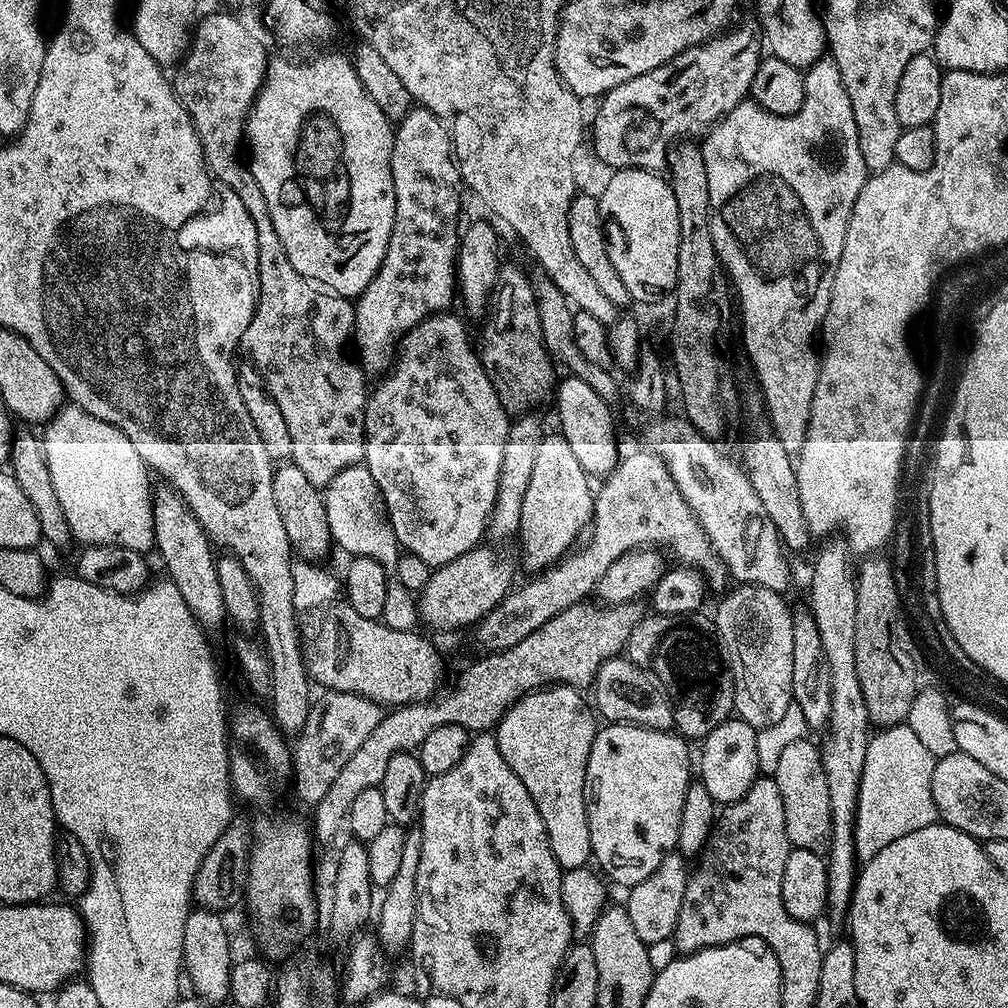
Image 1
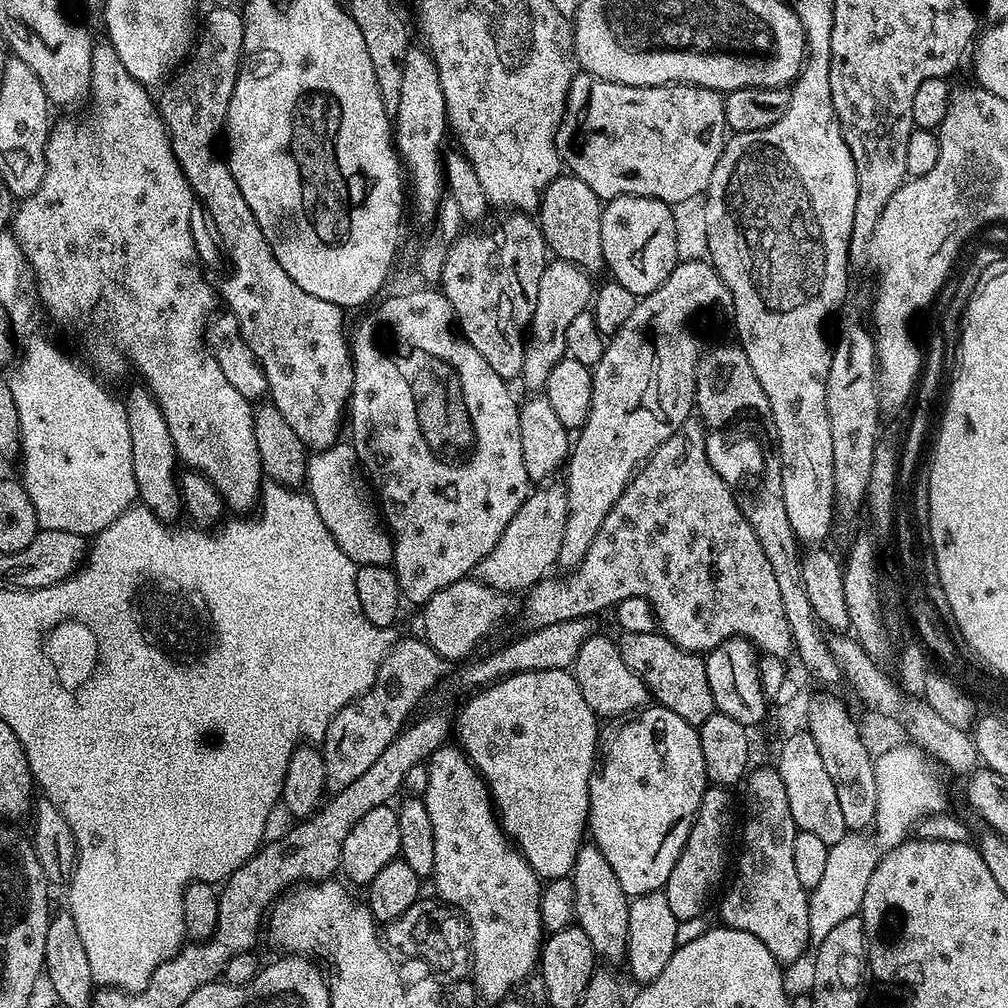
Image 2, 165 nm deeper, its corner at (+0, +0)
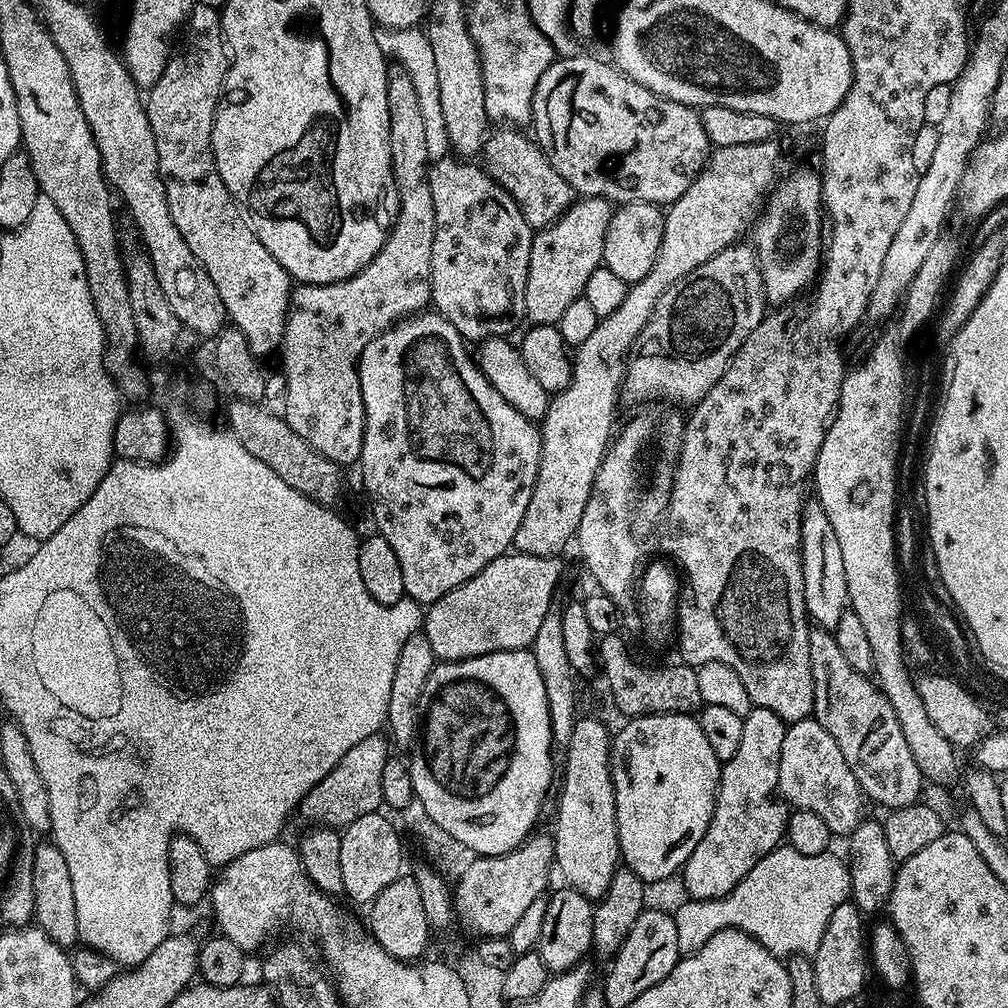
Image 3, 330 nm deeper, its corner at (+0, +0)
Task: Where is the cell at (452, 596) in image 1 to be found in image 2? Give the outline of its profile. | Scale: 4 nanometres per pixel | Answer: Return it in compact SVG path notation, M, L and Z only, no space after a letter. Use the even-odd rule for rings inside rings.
M548 482L537 487L540 488L537 492L536 489L529 491L522 506L518 506L518 514L510 518L510 526L502 530L502 538L498 538L494 550L490 550L486 558L482 558L482 562L478 565L478 576L485 584L507 594L520 591L523 593L533 584L537 584L539 580L545 579L551 573L548 572L551 568L557 567L558 550L562 550L562 530L566 530L566 518L568 517L568 490L563 483L552 483L556 482Z

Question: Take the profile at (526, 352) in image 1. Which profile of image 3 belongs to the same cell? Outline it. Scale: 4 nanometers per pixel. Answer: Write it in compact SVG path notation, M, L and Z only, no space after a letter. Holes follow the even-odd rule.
M449 154L440 160L431 161L428 170L430 194L434 194L434 222L436 223L434 246L432 247L432 299L430 304L435 311L446 317L454 325L458 330L458 334L464 337L465 341L472 342L472 340L476 340L475 342L483 342L492 339L493 336L511 337L513 335L511 332L519 326L520 320L525 319L526 274L530 266L530 250L532 249L534 229L528 225L526 218L522 218L522 210L518 210L514 198L510 198L510 194L506 194L506 190L502 190L502 186L498 186L498 182L491 180L483 167L476 165L475 168L472 164L475 163L465 162L455 155Z

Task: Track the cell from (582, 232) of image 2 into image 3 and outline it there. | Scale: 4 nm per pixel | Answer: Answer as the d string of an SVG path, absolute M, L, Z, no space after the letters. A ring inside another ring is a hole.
M500 126L495 130L497 132L493 131L484 141L484 171L491 180L498 182L498 186L502 186L502 190L506 190L506 194L510 194L510 198L514 198L518 210L522 210L522 218L526 218L532 229L549 228L574 203L570 182L566 182L566 178L562 178L562 174L550 166L544 151L531 135L523 136L520 133L523 131L512 126Z

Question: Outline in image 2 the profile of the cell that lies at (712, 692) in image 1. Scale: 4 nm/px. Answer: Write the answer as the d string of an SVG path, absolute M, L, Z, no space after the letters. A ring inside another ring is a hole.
M657 630L650 634L623 633L619 637L618 647L622 662L630 666L646 682L649 693L658 699L659 707L674 710L678 718L697 726L706 722L716 712L714 694L710 694L710 682L706 678L705 657L695 652L687 652L682 646L670 642L663 632Z

